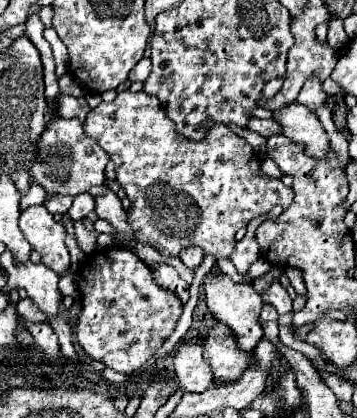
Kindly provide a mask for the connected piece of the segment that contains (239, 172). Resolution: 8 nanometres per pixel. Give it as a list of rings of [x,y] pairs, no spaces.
[[[123,90],[111,104],[101,102],[87,114],[83,128],[115,162],[117,182],[131,200],[127,220],[135,230],[137,242],[153,246],[161,256],[179,256],[189,246],[199,246],[205,254],[215,256],[215,260],[229,258],[237,244],[235,232],[241,226],[247,226],[251,218],[269,212],[277,204],[287,208],[293,202],[293,190],[281,180],[265,176],[259,168],[259,156],[229,126],[217,124],[201,142],[189,142],[175,132],[175,126],[159,106],[159,100],[145,92]]]

